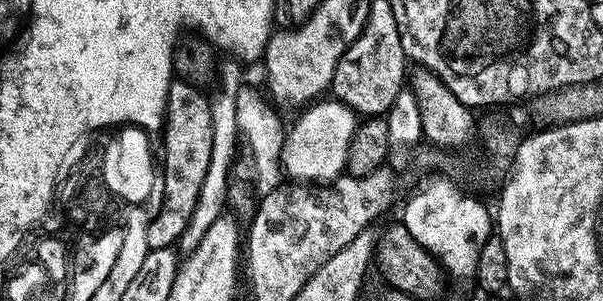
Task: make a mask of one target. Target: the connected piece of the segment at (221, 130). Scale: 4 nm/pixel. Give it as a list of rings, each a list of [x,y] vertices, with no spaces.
[[[235,63],[227,64],[231,65],[222,66],[221,76],[217,81],[219,94],[210,100],[213,115],[213,155],[209,155],[209,171],[205,171],[205,183],[201,183],[201,195],[197,195],[197,207],[193,207],[193,215],[177,242],[178,248],[184,254],[194,251],[205,231],[209,231],[209,227],[213,227],[213,223],[217,223],[217,219],[224,216],[225,204],[228,202],[227,175],[231,171],[231,159],[235,155],[235,140],[240,140],[241,137],[237,123],[237,93],[241,78],[239,78],[240,66]]]

